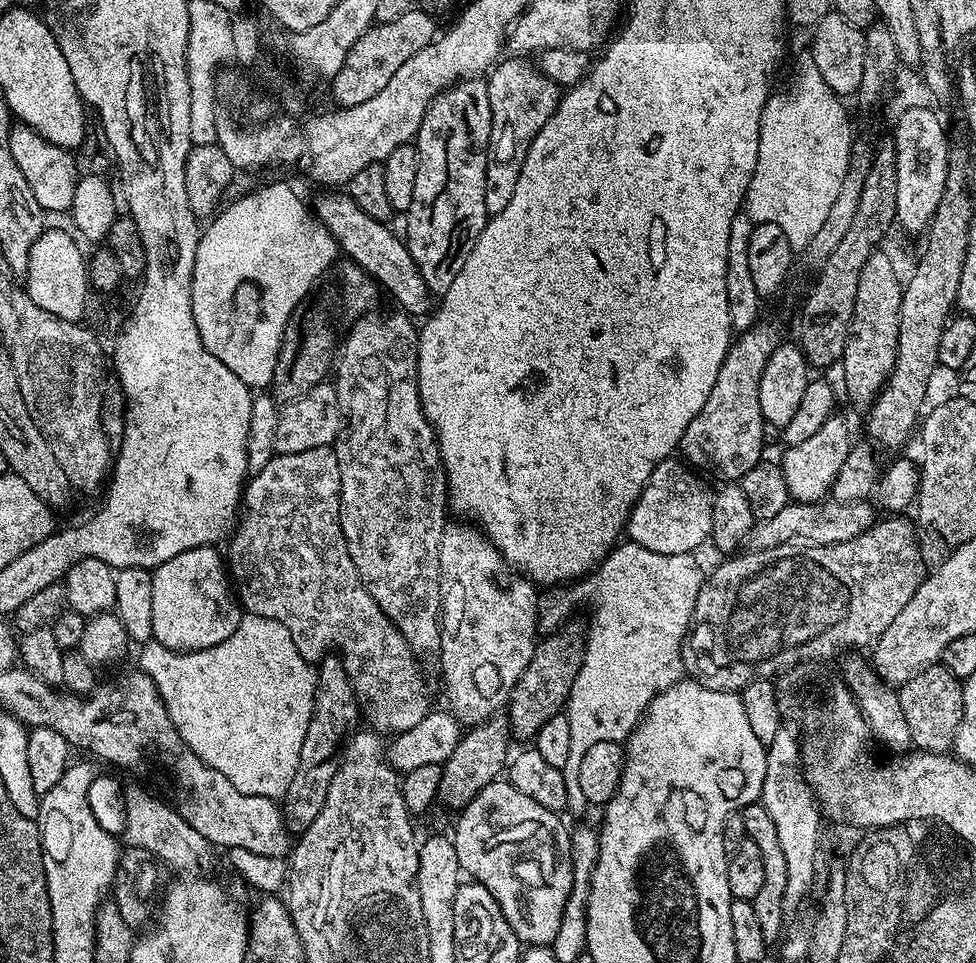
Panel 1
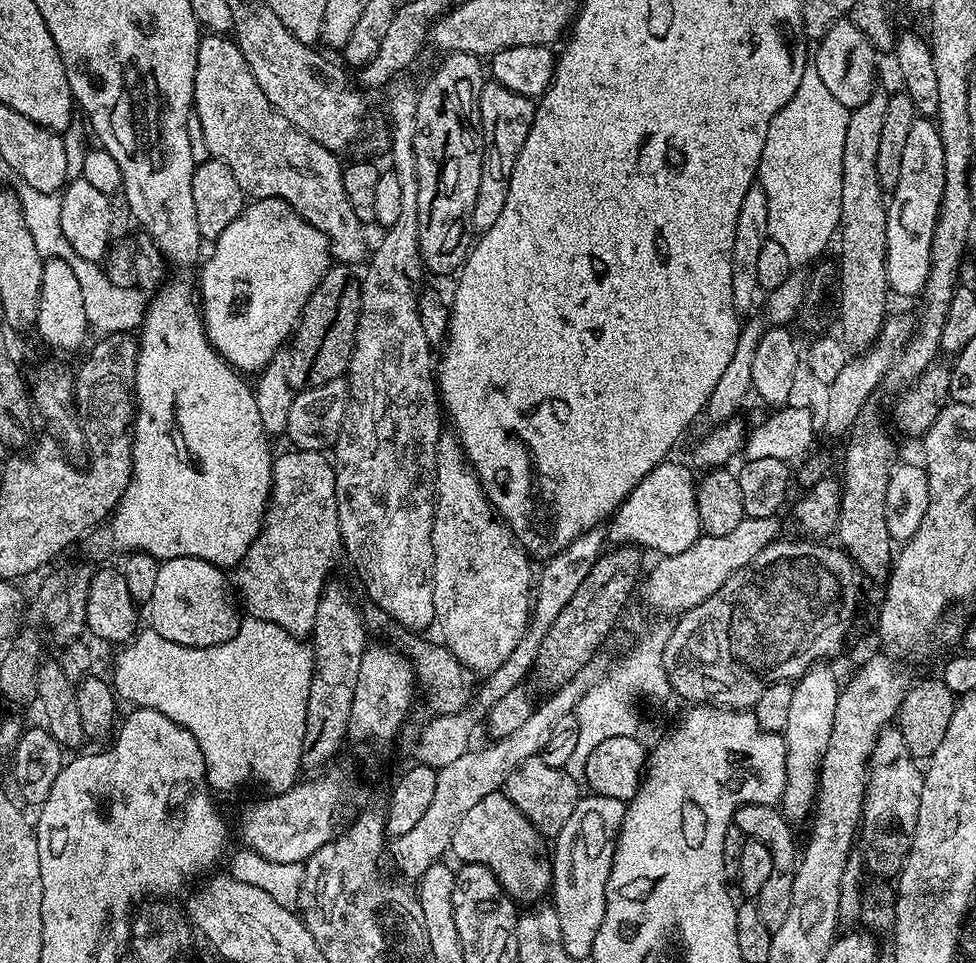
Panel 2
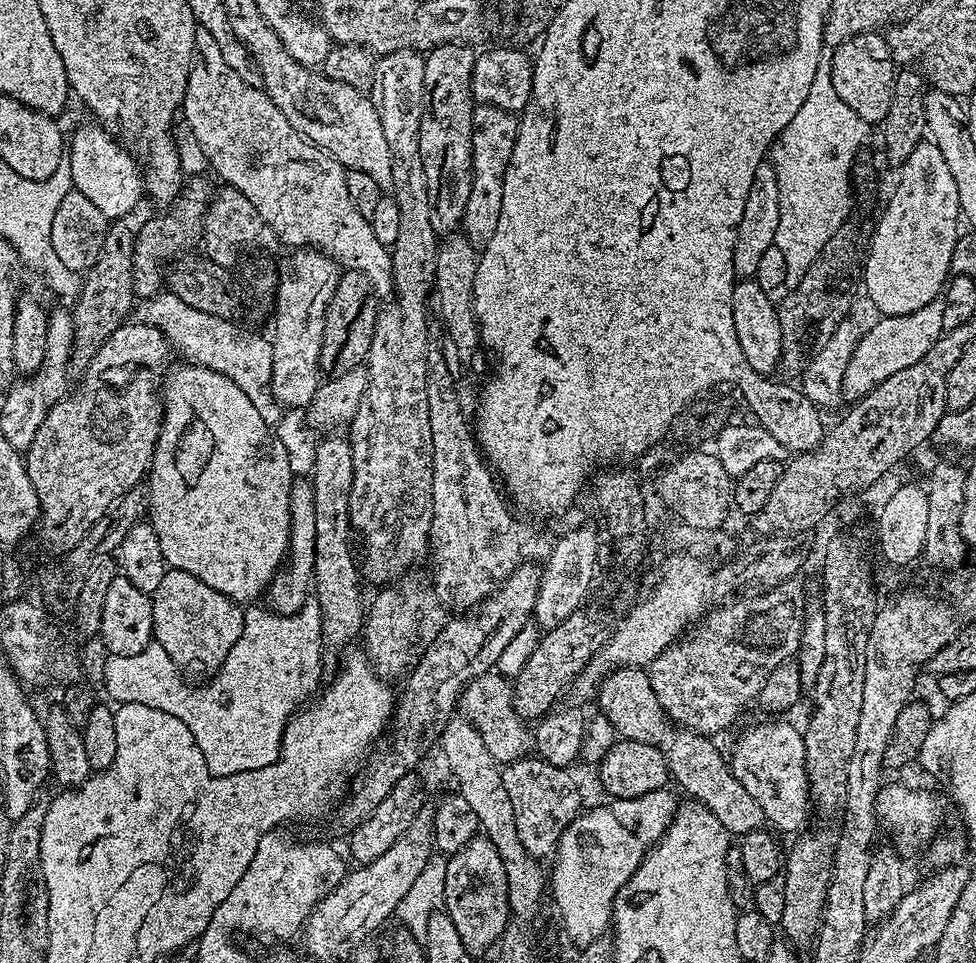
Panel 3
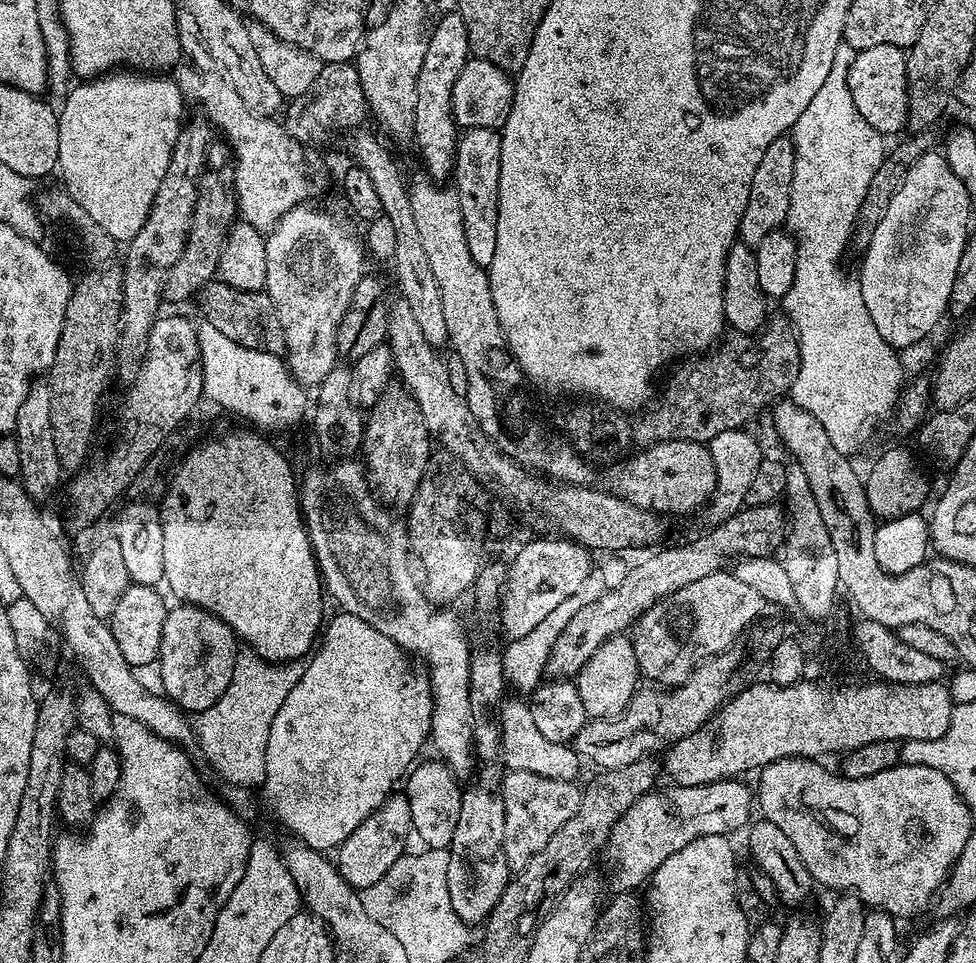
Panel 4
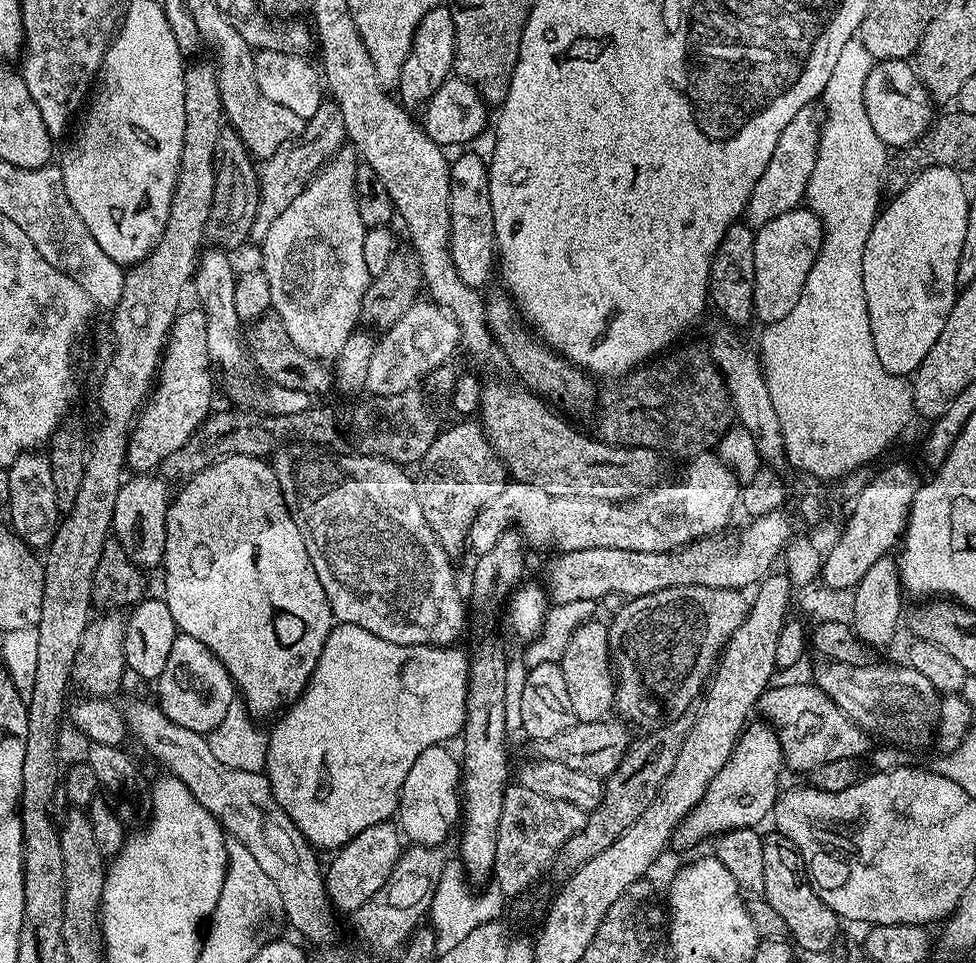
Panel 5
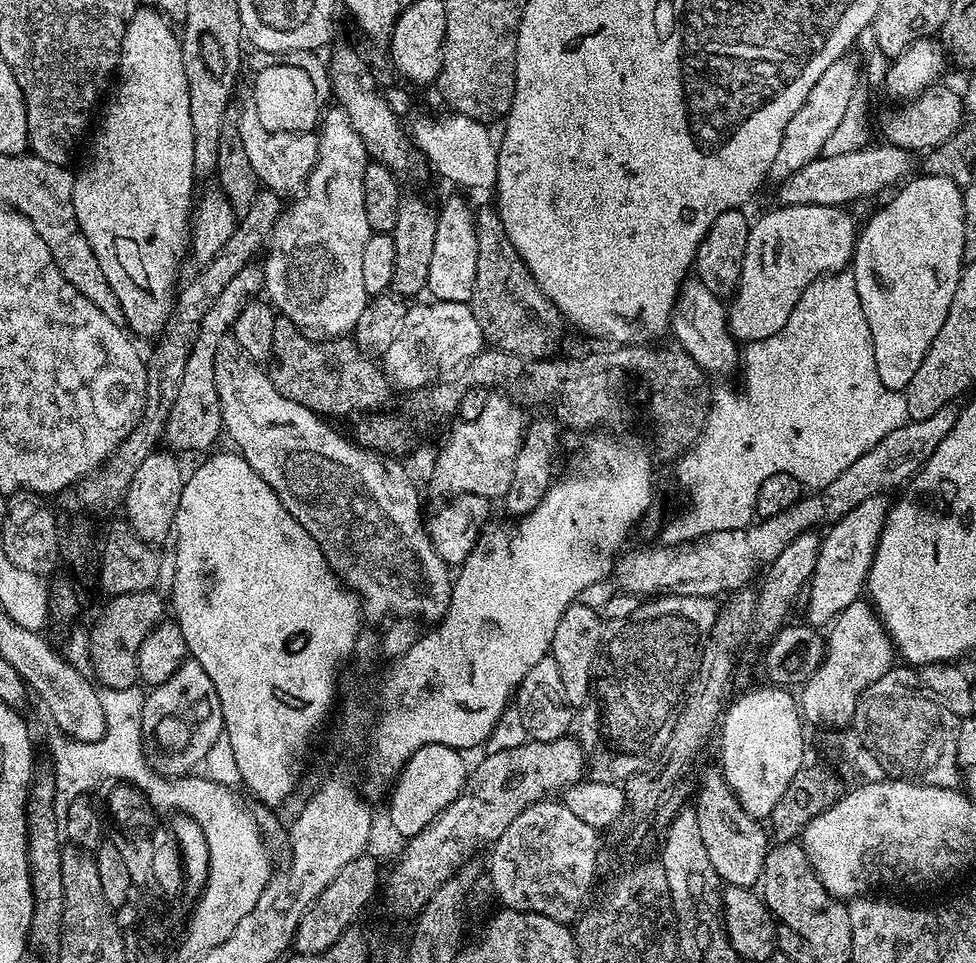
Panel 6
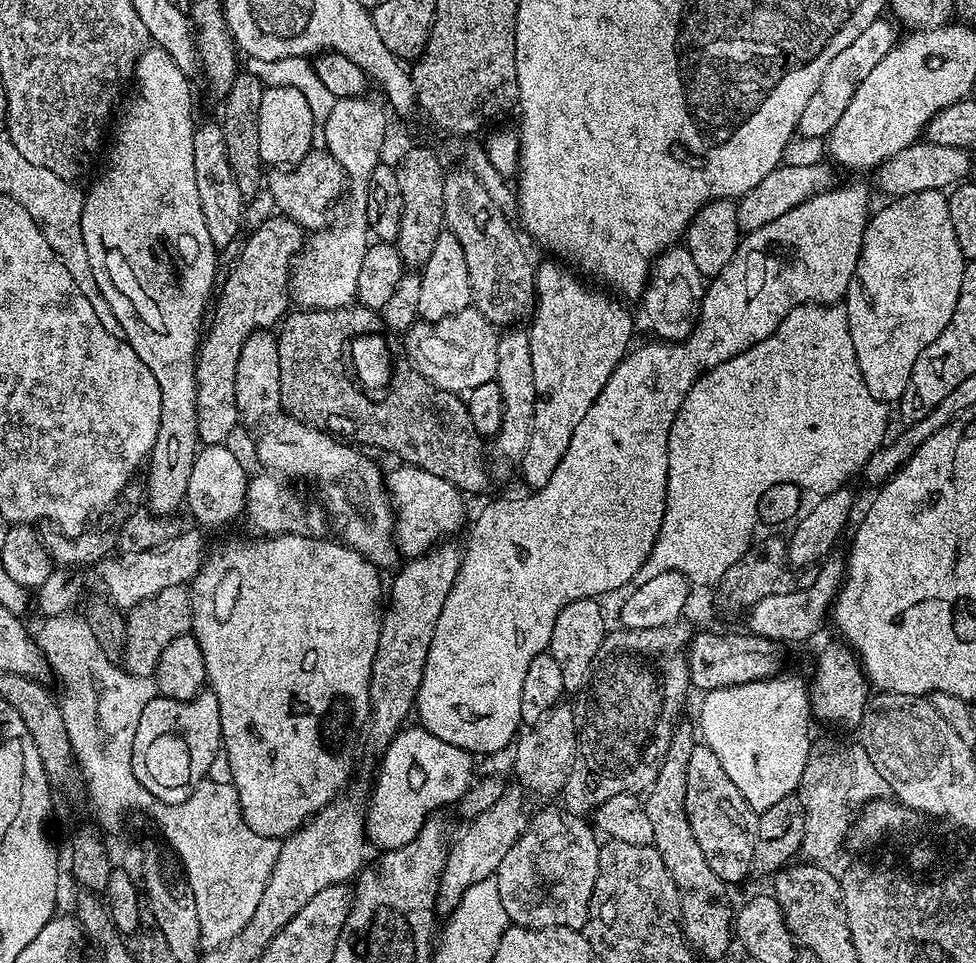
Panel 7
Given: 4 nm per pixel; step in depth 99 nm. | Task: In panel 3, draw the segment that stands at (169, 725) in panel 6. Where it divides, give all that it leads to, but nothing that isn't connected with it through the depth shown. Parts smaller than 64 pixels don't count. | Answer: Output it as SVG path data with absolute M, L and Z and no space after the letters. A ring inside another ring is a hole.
M168 568L158 590L150 595L155 643L164 647L177 668L189 677L211 677L222 666L226 654L230 654L230 646L238 642L245 609L237 601L226 598L226 594L214 590L214 586L206 586L206 582L194 578L194 574L177 568Z

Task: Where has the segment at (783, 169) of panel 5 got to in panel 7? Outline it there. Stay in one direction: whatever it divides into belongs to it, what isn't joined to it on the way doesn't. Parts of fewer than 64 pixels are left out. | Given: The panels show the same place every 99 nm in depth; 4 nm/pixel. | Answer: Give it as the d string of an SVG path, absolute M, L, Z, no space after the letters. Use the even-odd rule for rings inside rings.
M887 19L870 22L870 26L866 26L866 30L862 30L862 34L858 34L858 38L854 38L854 42L846 46L846 50L842 50L842 54L836 55L830 66L826 66L826 74L822 74L818 90L814 90L810 102L806 102L805 108L802 109L802 118L798 118L796 131L801 137L804 135L808 140L816 140L819 136L820 139L826 138L834 130L834 126L838 126L838 118L842 118L846 106L850 106L854 90L858 90L861 82L870 75L870 70L874 70L874 66L878 66L878 62L882 62L882 58L890 54L890 50L898 42L897 25Z

